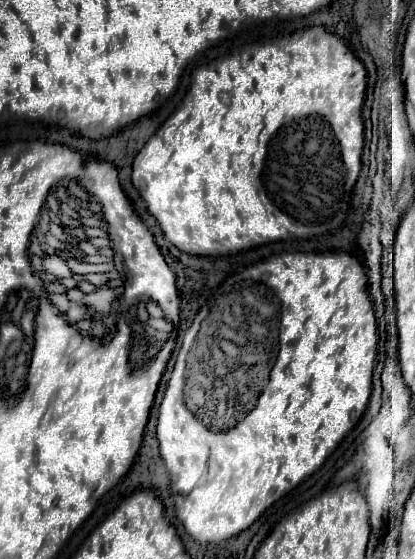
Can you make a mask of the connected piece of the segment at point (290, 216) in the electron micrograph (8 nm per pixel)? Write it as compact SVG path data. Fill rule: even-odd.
M309 27L305 31L297 31L279 36L273 40L255 43L245 47L239 53L215 59L203 65L195 75L191 89L183 101L183 105L173 113L161 129L145 143L139 155L133 161L131 181L139 189L141 197L147 203L149 213L159 221L165 237L187 255L233 255L259 245L267 245L273 241L285 241L289 237L307 239L319 237L325 233L335 233L347 217L353 185L361 171L361 151L363 151L363 119L361 107L365 97L365 67L361 61L347 49L347 45L323 27Z

